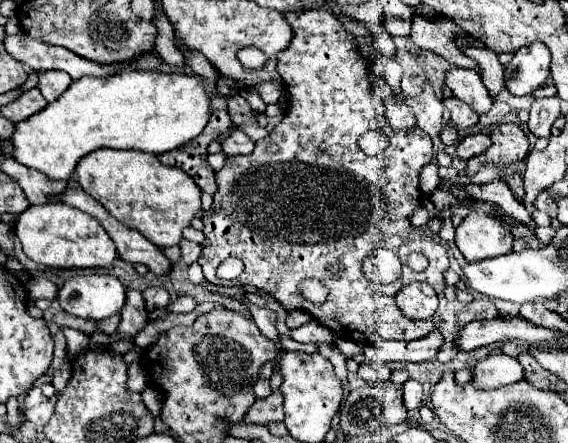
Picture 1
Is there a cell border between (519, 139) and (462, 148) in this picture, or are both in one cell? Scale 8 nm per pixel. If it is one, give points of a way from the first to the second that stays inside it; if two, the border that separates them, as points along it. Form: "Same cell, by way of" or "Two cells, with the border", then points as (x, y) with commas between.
Two cells, with the border (468, 161), (472, 157), (480, 156), (484, 151), (488, 150), (488, 147), (492, 144), (488, 132)

